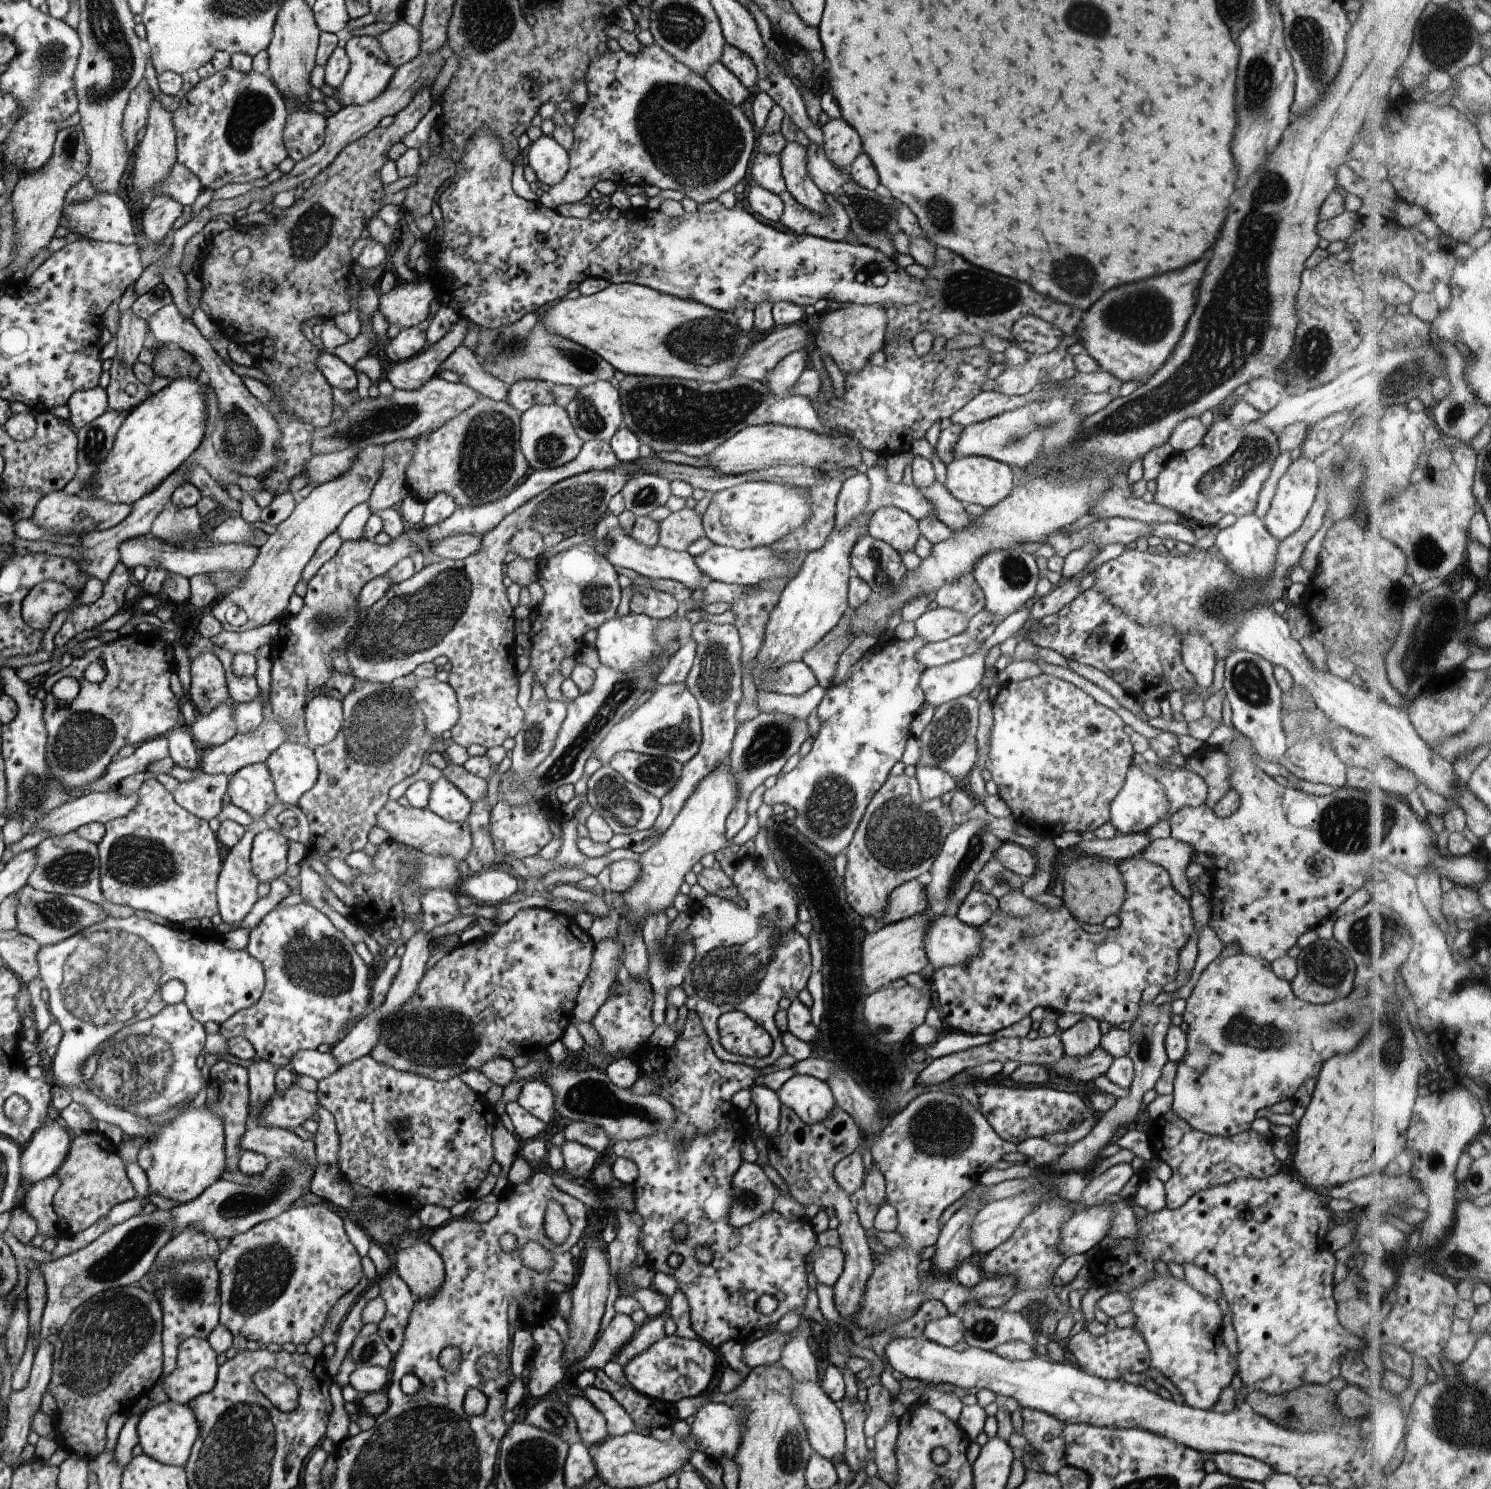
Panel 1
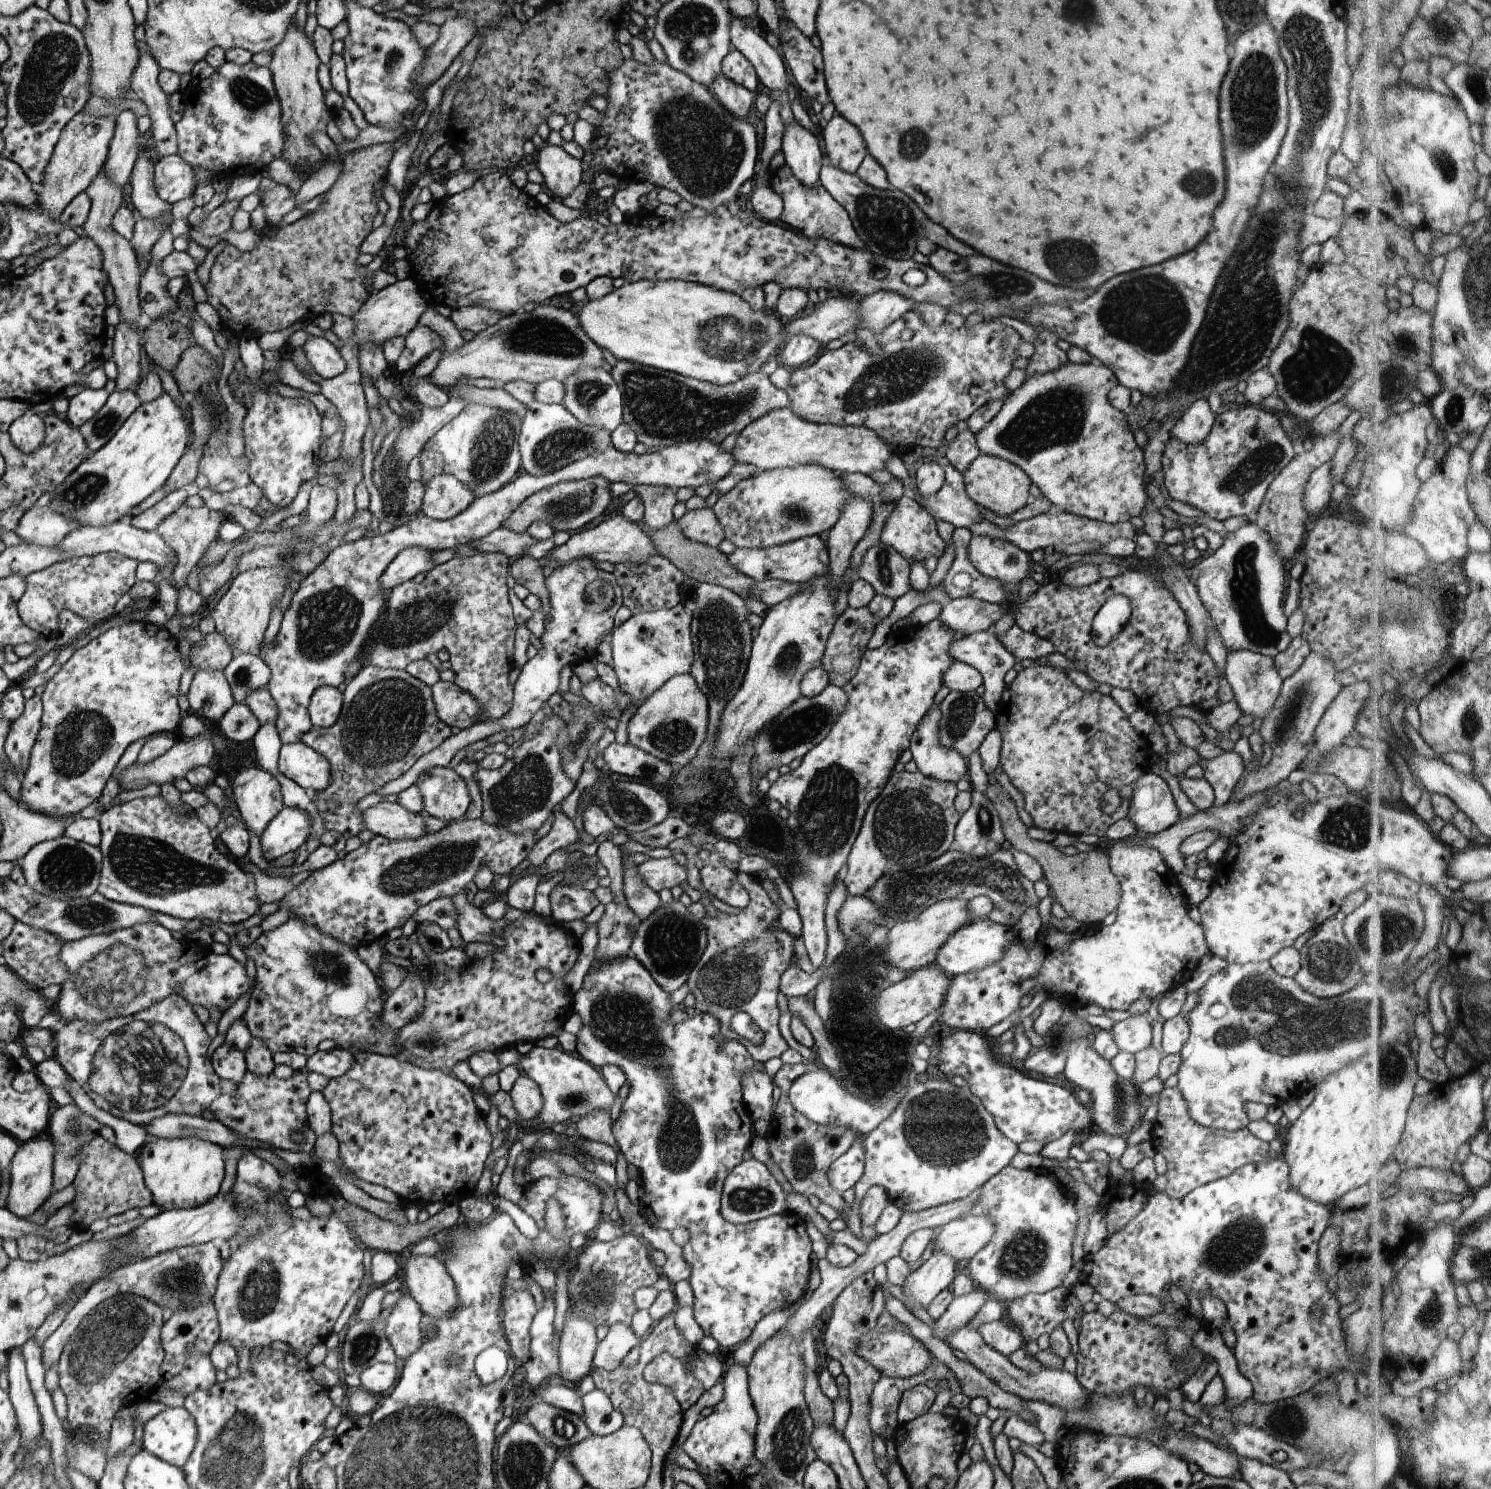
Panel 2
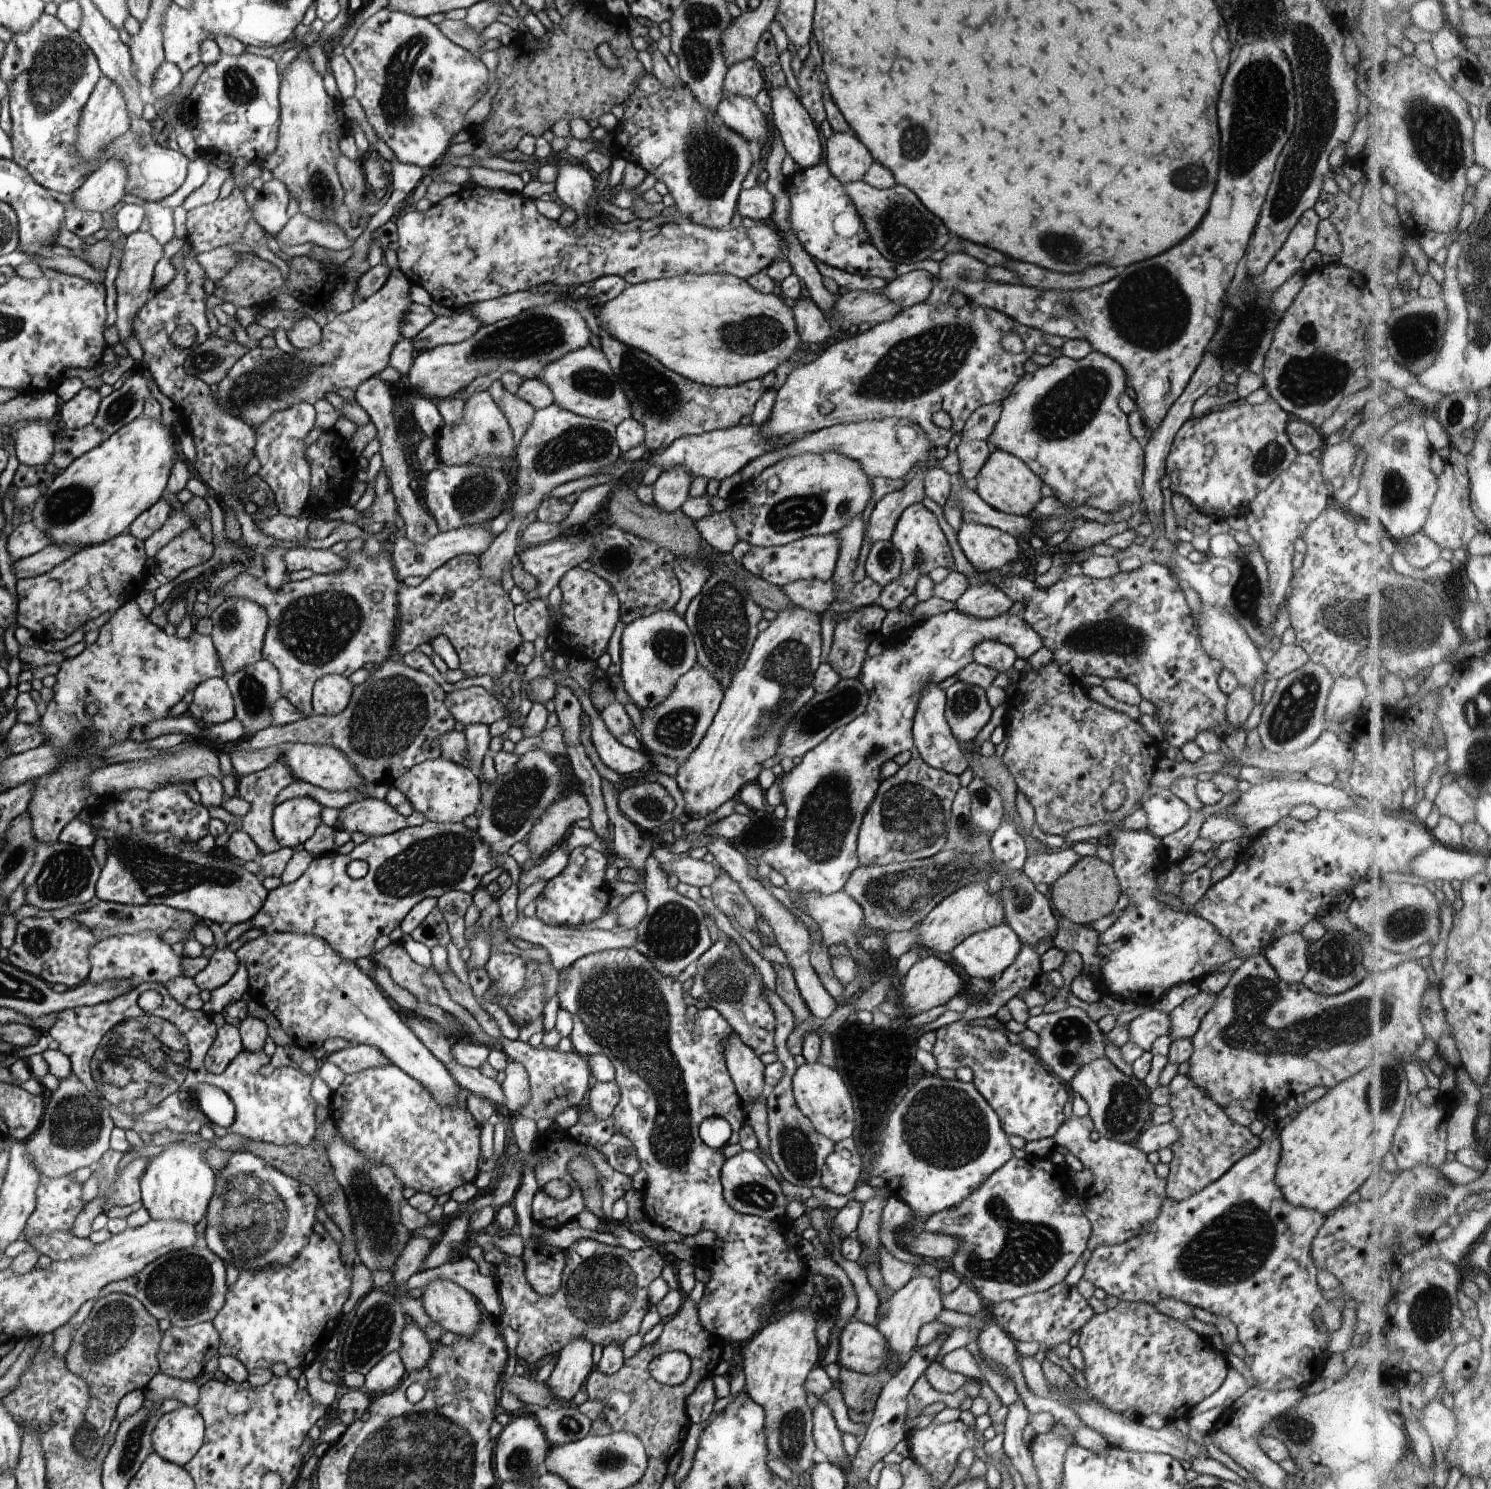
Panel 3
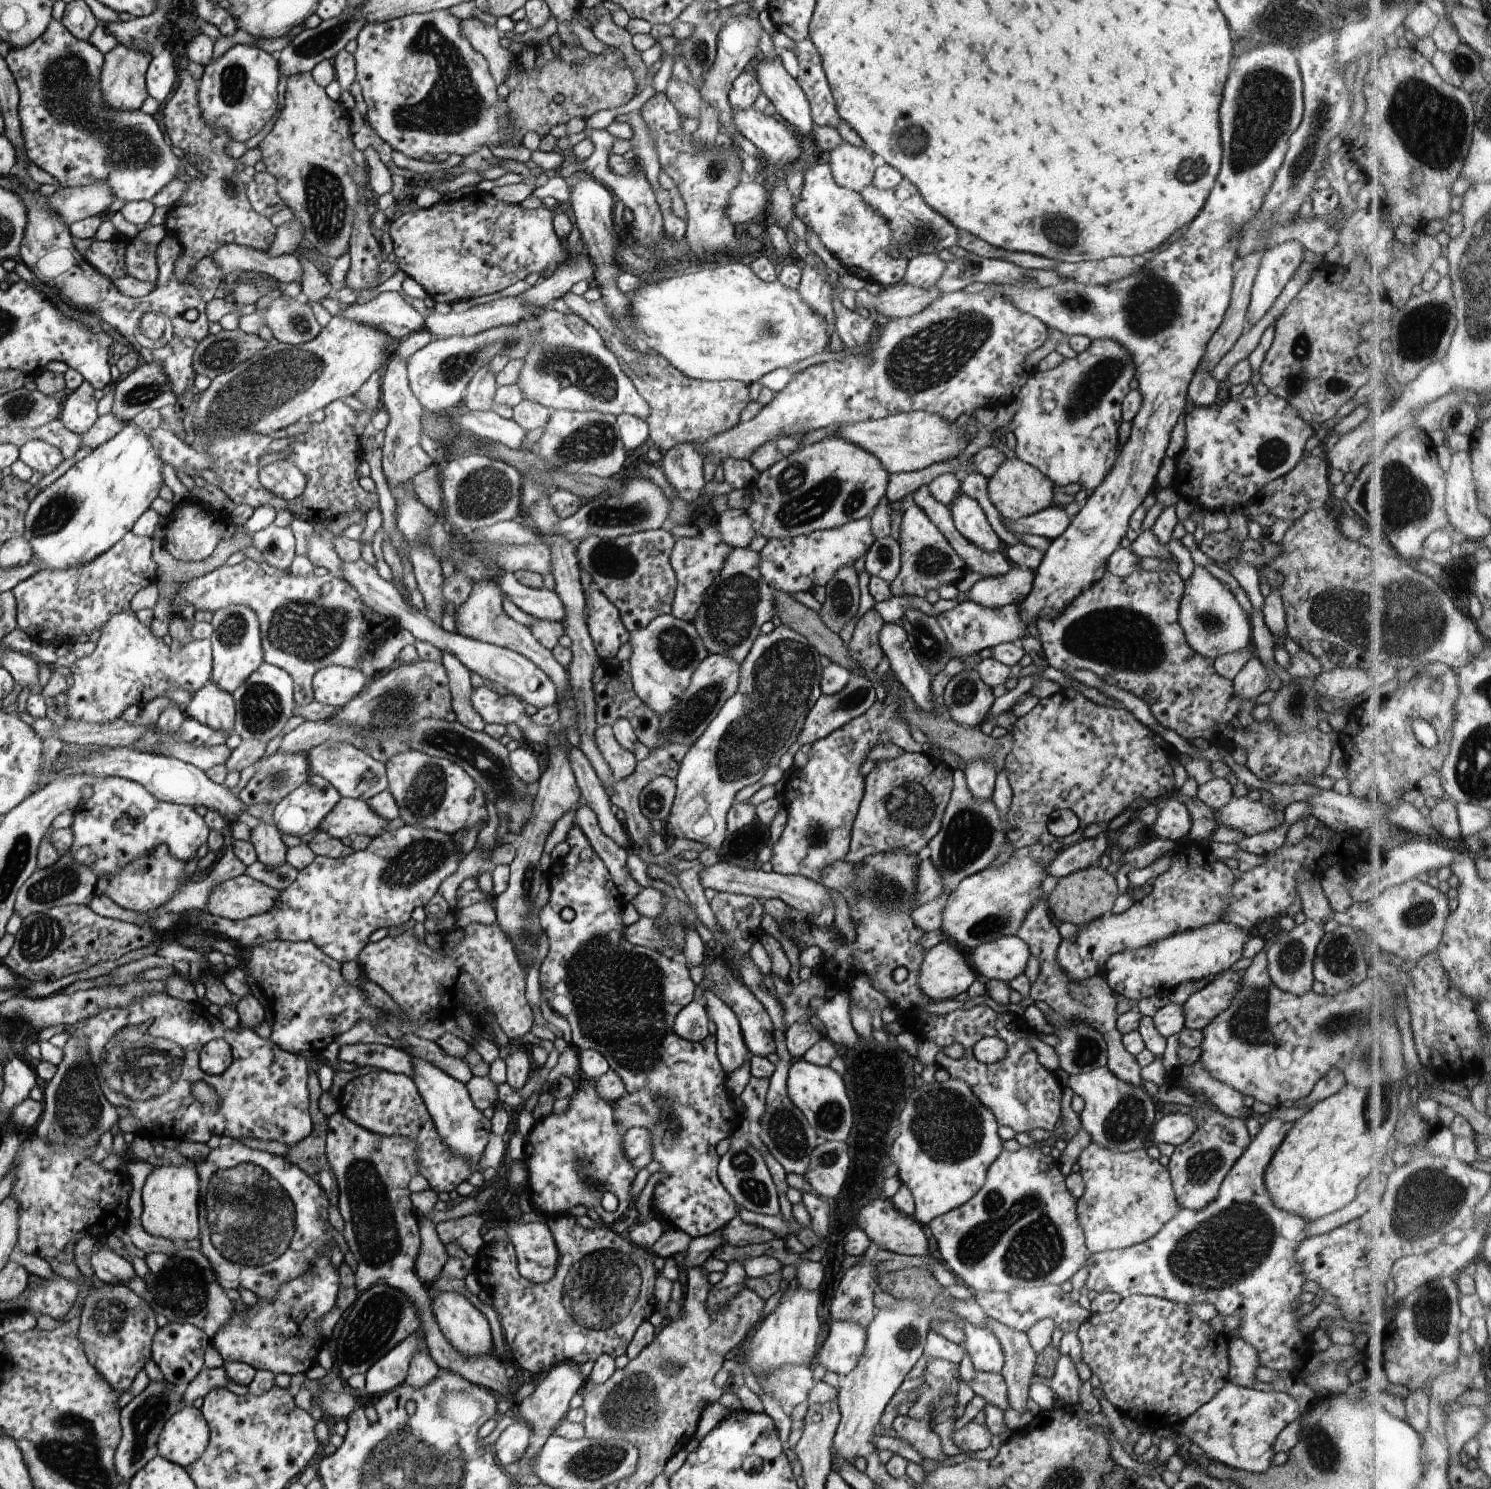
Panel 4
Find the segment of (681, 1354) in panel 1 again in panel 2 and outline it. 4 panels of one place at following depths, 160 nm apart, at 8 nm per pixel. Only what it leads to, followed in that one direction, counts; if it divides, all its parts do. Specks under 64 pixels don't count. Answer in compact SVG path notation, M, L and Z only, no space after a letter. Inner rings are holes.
M697 1348L696 1355L691 1354L690 1368L686 1368L684 1361L680 1361L670 1353L662 1353L646 1365L646 1368L643 1370L643 1378L657 1386L666 1386L673 1389L675 1397L681 1404L682 1410L687 1411L700 1400L704 1392L710 1390L722 1379L725 1369L722 1361L722 1358L716 1358L712 1354Z

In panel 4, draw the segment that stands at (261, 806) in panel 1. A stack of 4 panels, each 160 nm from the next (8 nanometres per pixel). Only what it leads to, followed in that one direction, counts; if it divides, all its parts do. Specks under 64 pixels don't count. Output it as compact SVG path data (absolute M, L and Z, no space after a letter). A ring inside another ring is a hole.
M276 751L270 756L263 756L256 763L258 767L254 776L248 780L246 786L239 792L242 802L249 805L268 805L271 802L282 801L290 793L294 792L299 786L308 780L312 775L311 762L308 753L292 751ZM264 822L252 829L250 842L255 846L258 860L270 869L287 863L287 846L280 835L276 828L267 827Z

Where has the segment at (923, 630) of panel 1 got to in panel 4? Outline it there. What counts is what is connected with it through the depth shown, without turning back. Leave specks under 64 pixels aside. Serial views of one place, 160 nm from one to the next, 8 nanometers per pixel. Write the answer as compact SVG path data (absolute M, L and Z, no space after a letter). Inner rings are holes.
M1012 564L1003 575L984 577L976 582L969 590L970 601L992 608L1003 607L1008 603L1016 603L1019 605L1032 590L1034 579L1035 573L1032 569Z

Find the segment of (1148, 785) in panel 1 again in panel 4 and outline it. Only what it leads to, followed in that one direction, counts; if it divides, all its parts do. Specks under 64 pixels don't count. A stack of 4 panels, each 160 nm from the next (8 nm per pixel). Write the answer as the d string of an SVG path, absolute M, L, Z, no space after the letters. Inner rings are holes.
M1175 795L1158 801L1159 815L1150 828L1162 839L1179 840L1189 833L1192 819L1185 804L1180 804Z

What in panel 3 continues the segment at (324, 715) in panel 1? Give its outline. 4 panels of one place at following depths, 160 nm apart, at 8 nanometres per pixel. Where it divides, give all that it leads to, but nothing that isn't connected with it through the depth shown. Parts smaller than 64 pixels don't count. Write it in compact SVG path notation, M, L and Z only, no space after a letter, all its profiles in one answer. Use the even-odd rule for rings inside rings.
M324 675L315 682L312 704L314 715L335 715L346 709L355 685L344 675Z

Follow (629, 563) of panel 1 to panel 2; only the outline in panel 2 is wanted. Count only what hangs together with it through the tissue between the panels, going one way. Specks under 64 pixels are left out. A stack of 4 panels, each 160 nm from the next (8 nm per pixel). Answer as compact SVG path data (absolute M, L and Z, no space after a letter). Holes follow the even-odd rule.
M613 515L612 518L604 520L595 528L576 532L565 544L556 545L552 552L550 552L550 558L548 557L547 560L554 562L557 567L571 563L576 559L583 559L584 557L592 559L595 563L602 560L602 562L611 562L615 565L616 563L626 561L645 563L646 559L654 553L658 553L654 543L636 522L632 522L623 516Z

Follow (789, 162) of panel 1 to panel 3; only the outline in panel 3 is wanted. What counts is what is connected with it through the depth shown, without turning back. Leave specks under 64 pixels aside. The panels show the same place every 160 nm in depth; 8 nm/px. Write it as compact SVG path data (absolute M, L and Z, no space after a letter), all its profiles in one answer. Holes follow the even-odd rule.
M782 85L779 88L772 87L769 95L771 96L772 120L780 132L779 136L786 147L787 154L790 154L802 169L816 166L820 163L820 156L822 156L822 142L820 142L818 126L806 107L788 85Z

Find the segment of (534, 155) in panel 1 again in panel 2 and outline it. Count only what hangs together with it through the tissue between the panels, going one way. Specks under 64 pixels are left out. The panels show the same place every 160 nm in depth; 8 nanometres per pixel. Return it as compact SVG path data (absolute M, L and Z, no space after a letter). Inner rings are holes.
M546 142L539 150L537 166L548 190L565 199L583 182L582 161L570 156L564 147Z

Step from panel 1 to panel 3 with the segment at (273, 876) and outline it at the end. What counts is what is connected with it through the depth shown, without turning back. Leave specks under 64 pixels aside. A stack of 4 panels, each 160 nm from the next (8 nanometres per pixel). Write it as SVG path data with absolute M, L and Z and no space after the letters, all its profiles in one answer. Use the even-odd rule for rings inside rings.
M308 795L291 798L276 805L273 826L281 846L292 848L306 842L322 823L320 812L323 807Z

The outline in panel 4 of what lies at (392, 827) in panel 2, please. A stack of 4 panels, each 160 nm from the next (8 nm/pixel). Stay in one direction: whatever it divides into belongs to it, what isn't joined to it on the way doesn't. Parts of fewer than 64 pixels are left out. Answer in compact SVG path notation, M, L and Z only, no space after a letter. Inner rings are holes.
M342 797L318 825L318 832L328 833L334 838L369 834L376 837L389 822L376 815L367 801Z

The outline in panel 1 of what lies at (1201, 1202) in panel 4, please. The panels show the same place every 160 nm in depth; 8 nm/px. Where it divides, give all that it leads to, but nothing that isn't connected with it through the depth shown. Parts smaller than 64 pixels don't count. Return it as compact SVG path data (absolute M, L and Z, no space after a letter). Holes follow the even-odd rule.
M1170 1111L1150 1122L1146 1131L1154 1155L1172 1170L1172 1177L1164 1183L1167 1207L1177 1209L1194 1194L1216 1186L1230 1184L1240 1178L1270 1178L1282 1170L1282 1162L1274 1156L1273 1140L1246 1130L1235 1136L1219 1136L1192 1129L1188 1122Z

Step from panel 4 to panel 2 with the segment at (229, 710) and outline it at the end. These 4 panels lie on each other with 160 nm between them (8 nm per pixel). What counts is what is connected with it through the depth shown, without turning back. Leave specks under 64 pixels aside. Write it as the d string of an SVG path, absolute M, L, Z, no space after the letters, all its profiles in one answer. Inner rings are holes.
M224 671L197 672L193 676L187 697L189 712L206 722L218 722L236 703Z

